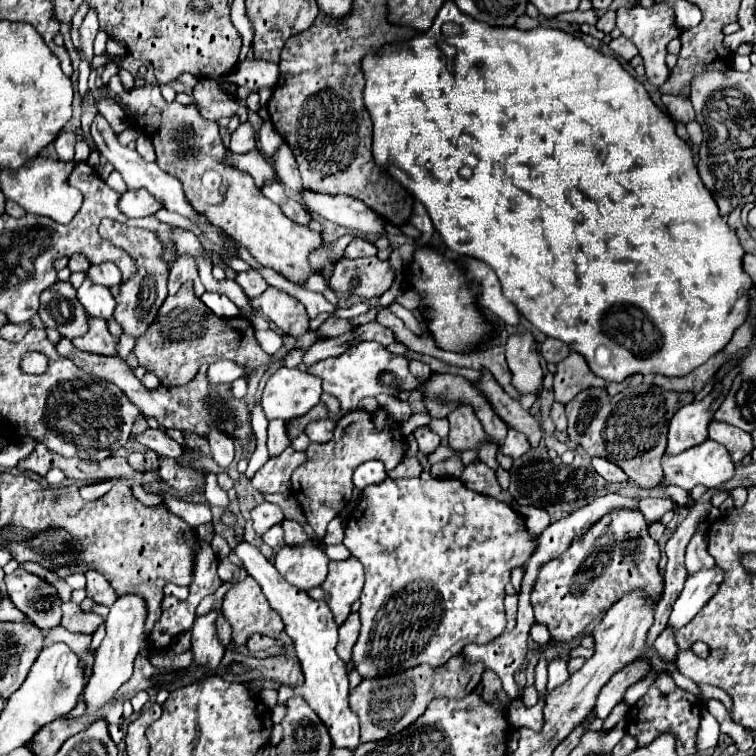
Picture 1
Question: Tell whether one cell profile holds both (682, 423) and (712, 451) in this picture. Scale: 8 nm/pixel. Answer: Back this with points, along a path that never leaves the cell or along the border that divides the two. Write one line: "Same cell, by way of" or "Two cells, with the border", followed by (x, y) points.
Two cells, with the border (665, 455), (677, 456), (678, 454), (683, 453), (683, 451), (690, 449), (691, 447), (701, 445), (701, 443), (707, 441), (708, 438)

